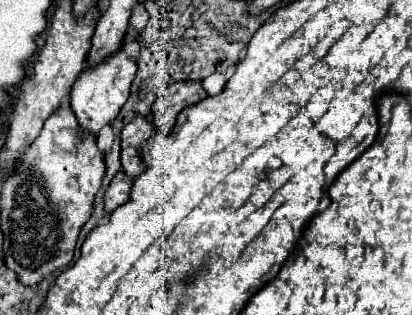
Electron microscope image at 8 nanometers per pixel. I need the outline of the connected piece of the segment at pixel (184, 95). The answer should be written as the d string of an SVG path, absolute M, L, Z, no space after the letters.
M176 82L168 86L168 90L156 100L154 104L154 124L158 128L158 134L170 134L176 126L176 116L184 106L196 104L198 100L204 100L208 94L202 86L202 82Z

